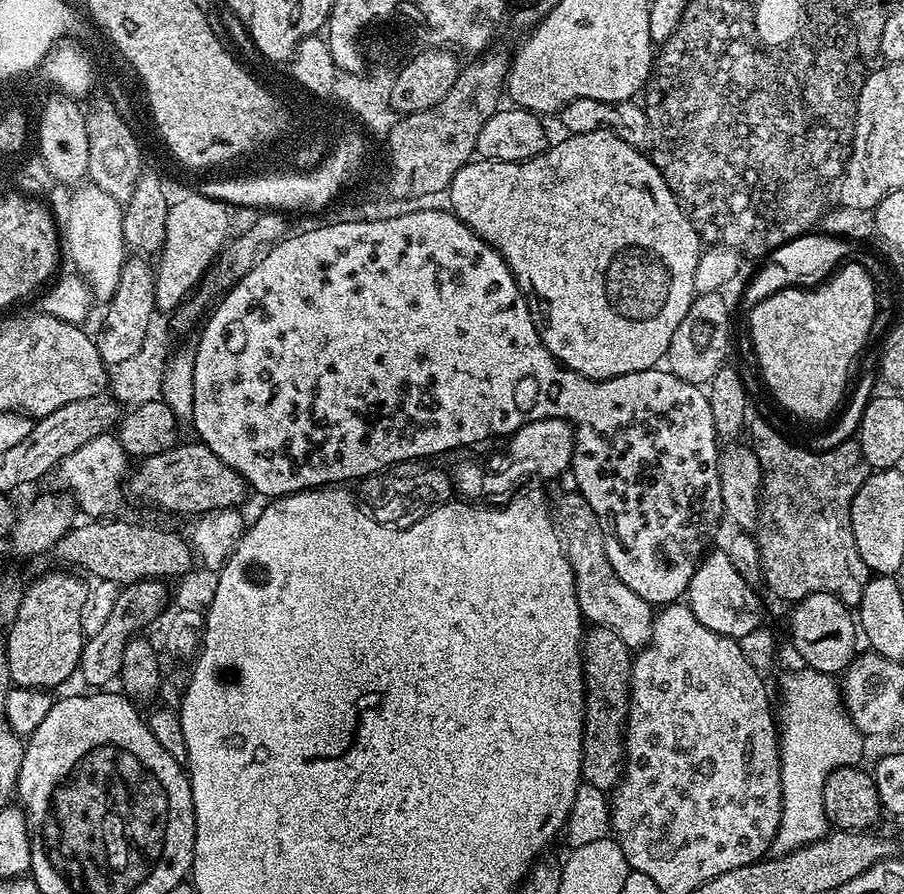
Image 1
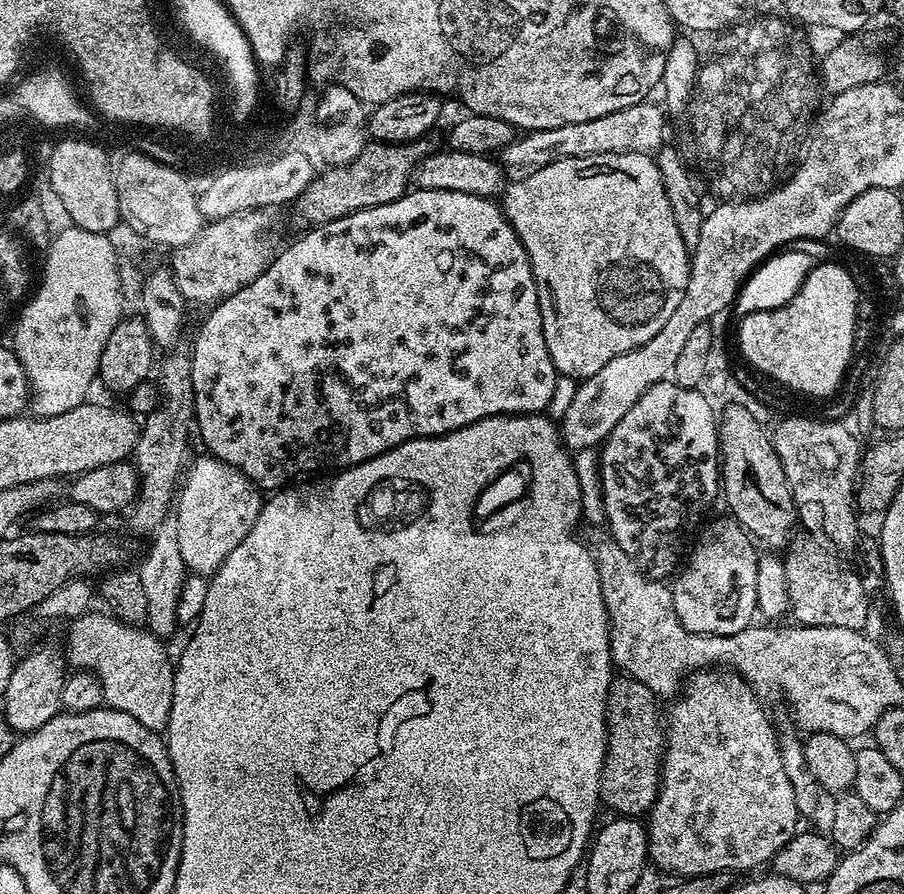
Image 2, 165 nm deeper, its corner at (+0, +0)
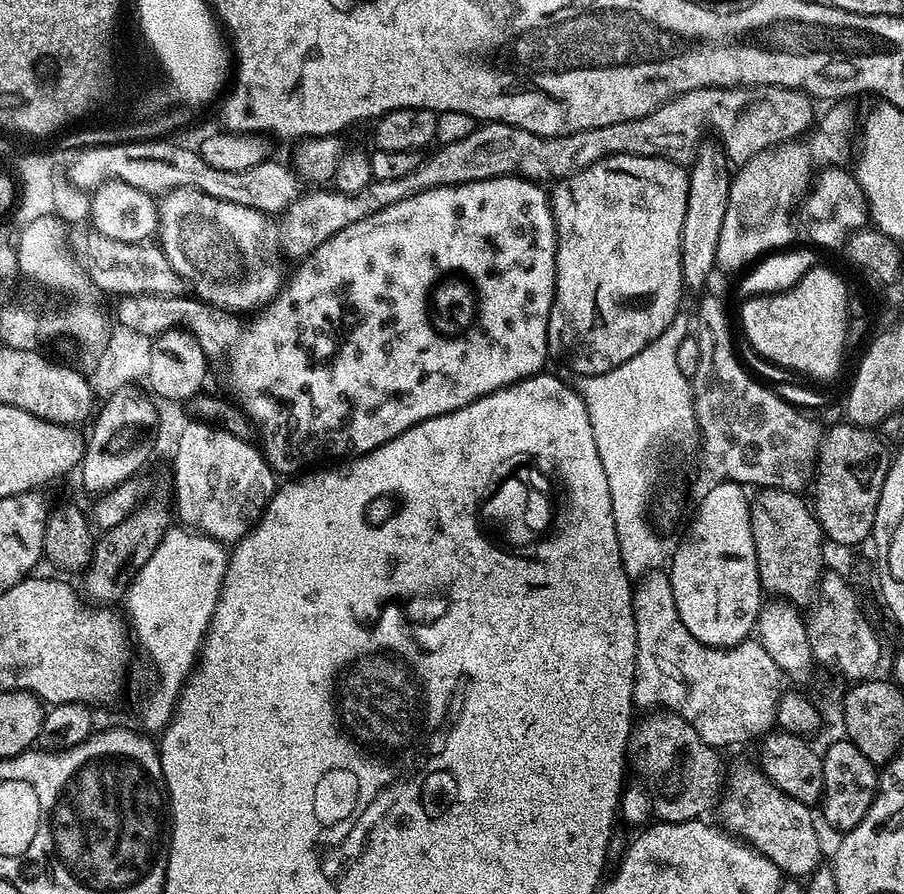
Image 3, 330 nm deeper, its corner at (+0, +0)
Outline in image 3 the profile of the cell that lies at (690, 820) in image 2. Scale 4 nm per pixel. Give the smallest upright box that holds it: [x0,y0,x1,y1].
[718,767,821,878]

